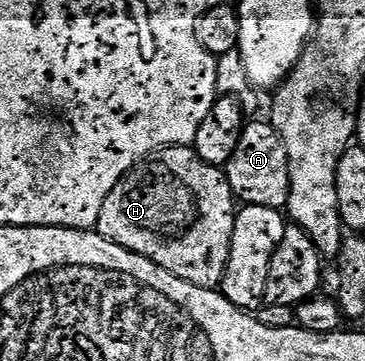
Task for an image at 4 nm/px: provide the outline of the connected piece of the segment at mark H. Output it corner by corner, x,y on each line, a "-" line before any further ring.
189,146
161,148
137,163
117,183
115,190
107,194
95,231
129,252
155,262
155,266
175,274
175,278
183,278
183,282
217,290
229,261
231,234
238,211
238,201
220,167
209,165

